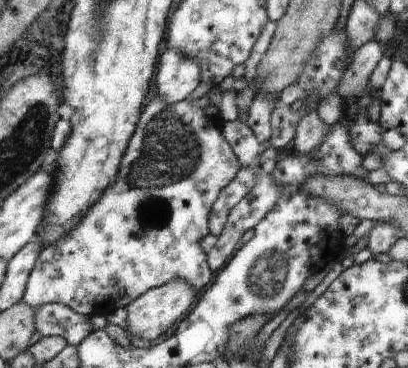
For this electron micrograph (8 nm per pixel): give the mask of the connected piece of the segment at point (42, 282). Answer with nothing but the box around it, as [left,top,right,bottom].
[22,97,239,318]

